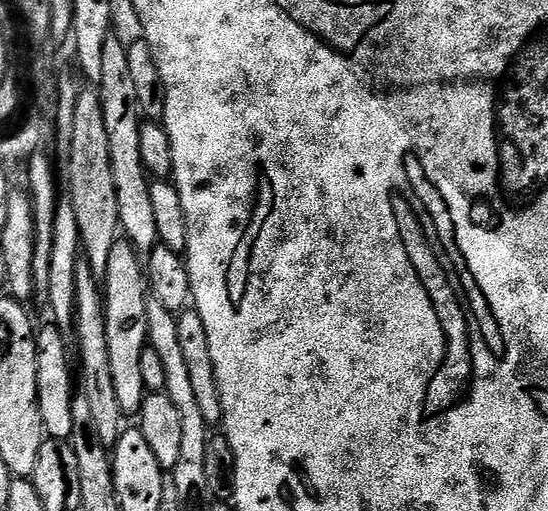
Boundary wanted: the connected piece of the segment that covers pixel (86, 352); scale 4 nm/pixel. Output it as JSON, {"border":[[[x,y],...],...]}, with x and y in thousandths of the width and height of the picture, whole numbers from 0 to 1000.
{"border":[[[155,509],[142,513],[137,532],[137,587],[141,589],[133,626],[137,693],[139,699],[141,693],[148,699],[144,763],[159,775],[159,791],[166,791],[166,814],[173,822],[181,855],[192,873],[204,877],[221,851],[224,812],[210,767],[210,742],[203,736],[203,687],[195,683],[195,618],[188,560]]]}

